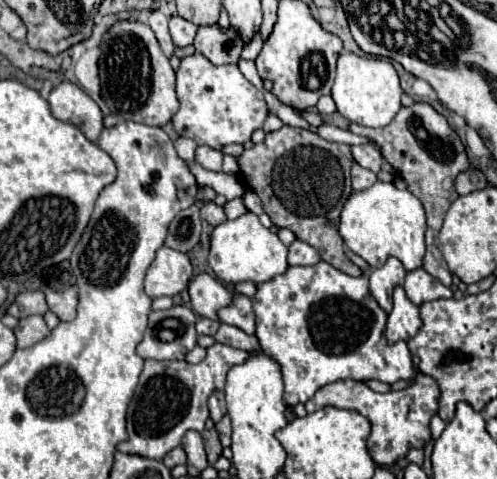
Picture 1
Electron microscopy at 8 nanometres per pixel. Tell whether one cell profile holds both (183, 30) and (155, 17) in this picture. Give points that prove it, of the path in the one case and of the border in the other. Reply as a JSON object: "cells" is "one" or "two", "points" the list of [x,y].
{"cells":"two","points":[[170,15],[169,32],[175,47]]}

